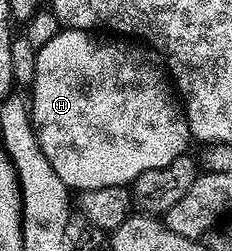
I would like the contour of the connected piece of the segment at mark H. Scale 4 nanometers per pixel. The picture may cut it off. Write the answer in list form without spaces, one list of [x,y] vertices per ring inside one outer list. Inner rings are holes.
[[[60,30],[43,48],[36,50],[36,75],[29,86],[29,114],[39,148],[45,157],[49,157],[53,173],[61,177],[67,188],[79,193],[103,186],[134,184],[141,173],[161,169],[184,154],[188,150],[187,142],[193,139],[191,126],[169,82],[168,72],[160,64],[159,68],[142,51],[144,48],[134,42],[107,37],[111,39],[98,43],[95,37],[86,31]]]

